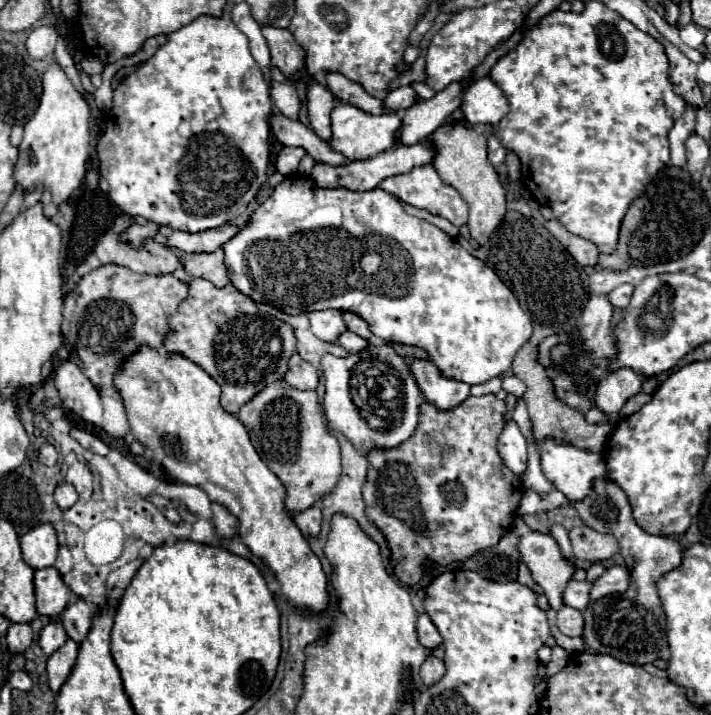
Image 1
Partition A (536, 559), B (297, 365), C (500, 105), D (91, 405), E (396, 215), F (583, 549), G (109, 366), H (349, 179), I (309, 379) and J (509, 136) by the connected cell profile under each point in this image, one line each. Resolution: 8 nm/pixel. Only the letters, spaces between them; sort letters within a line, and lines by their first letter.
A
B I
C
D
E
F
G
H
J

